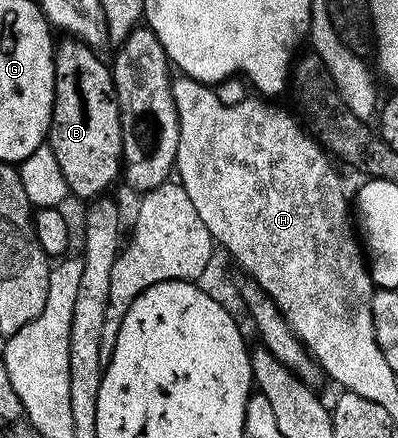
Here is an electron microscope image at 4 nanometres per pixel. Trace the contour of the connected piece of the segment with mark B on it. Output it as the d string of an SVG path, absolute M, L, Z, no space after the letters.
M62 38L57 41L54 49L54 109L52 110L52 118L50 119L50 131L48 133L48 143L52 154L56 156L56 163L60 166L60 174L64 174L64 182L68 189L69 195L79 196L82 202L89 202L103 194L109 193L110 187L114 183L119 183L120 173L122 170L122 123L120 122L120 114L118 113L118 99L114 97L114 74L109 63L106 64L98 57L99 53L90 45L85 44L82 40L73 38Z

